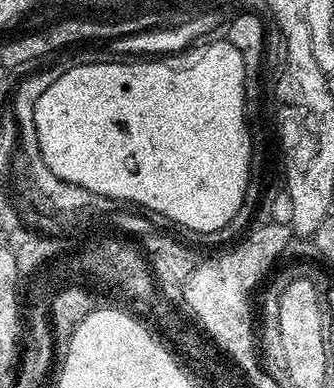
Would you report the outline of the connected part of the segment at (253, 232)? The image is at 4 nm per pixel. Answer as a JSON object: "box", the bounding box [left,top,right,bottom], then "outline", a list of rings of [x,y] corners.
{"box":[179,221,295,371],"outline":[[[274,221],[264,224],[259,226],[258,229],[250,228],[232,246],[234,249],[230,253],[221,253],[218,257],[207,258],[206,261],[198,260],[189,273],[190,277],[193,278],[193,281],[189,281],[189,289],[181,289],[179,294],[180,300],[185,300],[186,307],[197,316],[198,323],[205,328],[204,336],[209,341],[217,337],[213,345],[218,350],[229,349],[229,353],[233,353],[233,357],[237,357],[237,362],[241,363],[249,371],[259,365],[258,346],[255,344],[255,325],[253,329],[253,311],[255,315],[253,292],[256,291],[257,284],[261,280],[260,285],[266,280],[265,272],[270,268],[269,273],[278,264],[276,261],[280,259],[281,252],[288,247],[289,240],[294,240],[295,237],[292,228],[288,225],[280,225]]]}

